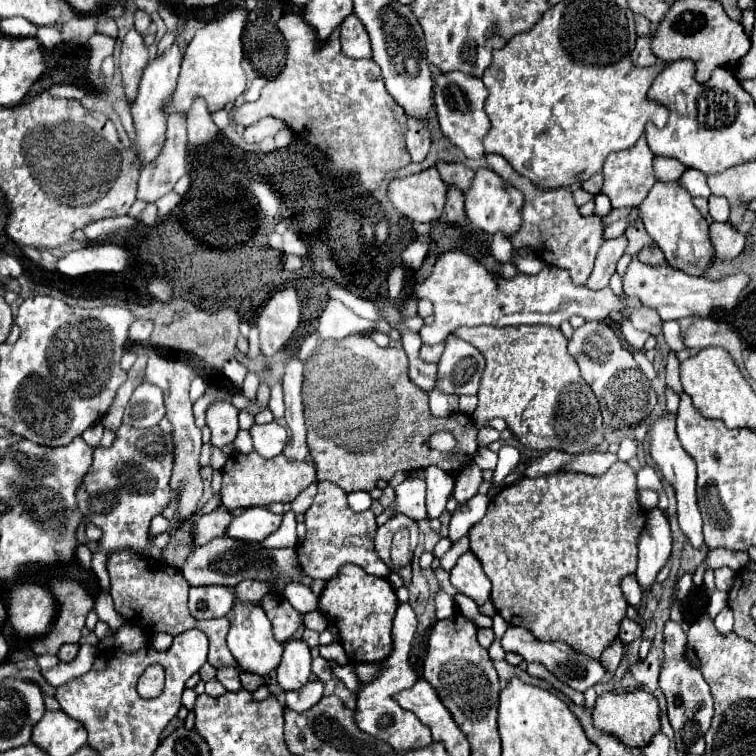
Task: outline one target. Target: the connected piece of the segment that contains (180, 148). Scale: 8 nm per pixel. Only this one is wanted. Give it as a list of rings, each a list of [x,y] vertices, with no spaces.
[[[172,114],[167,123],[166,146],[160,150],[156,160],[142,168],[138,200],[156,202],[174,188],[182,174],[188,173],[187,143],[186,120],[182,120],[180,114]]]

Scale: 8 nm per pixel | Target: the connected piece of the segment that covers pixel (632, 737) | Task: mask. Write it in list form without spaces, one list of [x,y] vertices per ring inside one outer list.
[[[630,690],[630,692],[606,692],[598,698],[596,708],[592,710],[592,722],[606,734],[620,738],[630,748],[644,748],[660,730],[658,718],[658,700],[644,690]]]

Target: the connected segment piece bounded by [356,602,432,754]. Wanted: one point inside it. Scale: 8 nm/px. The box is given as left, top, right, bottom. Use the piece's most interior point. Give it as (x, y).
(377, 714)

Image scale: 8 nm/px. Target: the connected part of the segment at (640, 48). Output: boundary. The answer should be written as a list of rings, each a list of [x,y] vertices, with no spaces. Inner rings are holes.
[[[652,34],[648,36],[642,36],[636,40],[636,48],[632,52],[632,64],[634,66],[640,66],[640,68],[648,68],[648,66],[654,66],[658,62],[658,58],[652,54],[650,50],[650,42],[652,42]]]

